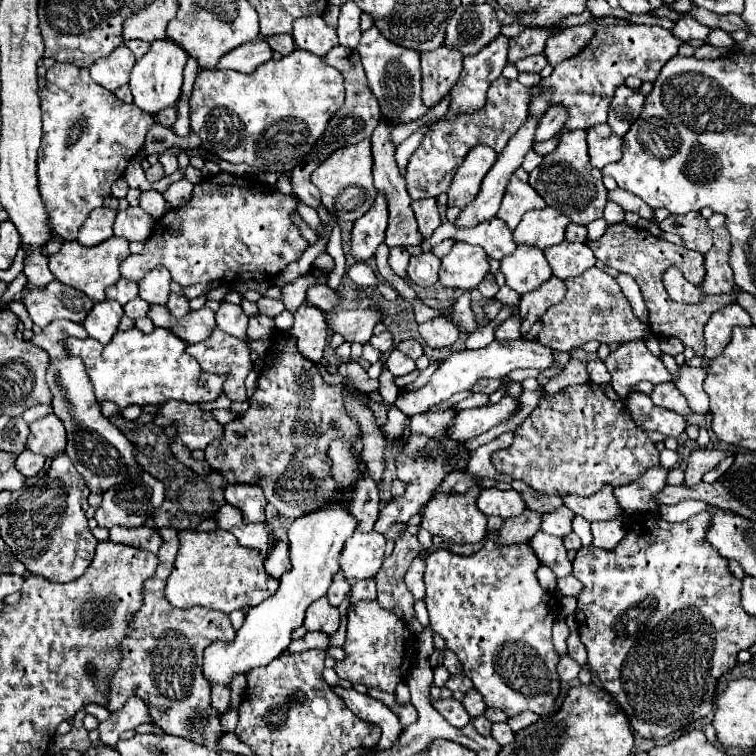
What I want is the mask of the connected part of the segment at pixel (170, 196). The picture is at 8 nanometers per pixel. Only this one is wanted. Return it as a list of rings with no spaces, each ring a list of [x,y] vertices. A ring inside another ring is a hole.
[[[183,179],[183,181],[171,183],[171,185],[165,189],[163,197],[165,197],[165,201],[167,201],[173,209],[177,209],[177,207],[181,207],[181,205],[185,205],[185,203],[189,201],[191,193],[193,193],[193,183],[189,183],[187,179]]]

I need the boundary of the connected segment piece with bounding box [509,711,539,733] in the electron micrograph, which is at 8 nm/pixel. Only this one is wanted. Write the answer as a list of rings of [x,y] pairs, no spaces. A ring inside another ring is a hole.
[[[523,711],[523,713],[519,713],[519,715],[515,715],[515,717],[509,719],[509,727],[517,733],[519,729],[527,727],[529,723],[535,723],[537,719],[539,719],[539,715],[535,715],[531,711]]]

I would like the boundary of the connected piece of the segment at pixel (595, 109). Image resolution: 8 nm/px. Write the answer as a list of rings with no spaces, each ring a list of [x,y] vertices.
[[[601,25],[589,45],[575,57],[559,63],[547,79],[531,89],[531,99],[551,89],[551,105],[563,105],[567,121],[559,133],[573,129],[589,129],[597,123],[607,123],[607,109],[613,101],[615,87],[623,85],[629,75],[641,81],[655,81],[663,65],[677,55],[681,39],[671,31],[653,25]]]

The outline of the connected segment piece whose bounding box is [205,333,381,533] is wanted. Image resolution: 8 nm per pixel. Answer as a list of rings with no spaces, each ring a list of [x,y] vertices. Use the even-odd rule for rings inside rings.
[[[277,333],[277,343],[283,347],[271,349],[271,361],[275,365],[267,365],[263,373],[259,373],[257,379],[257,391],[253,395],[251,409],[247,409],[241,419],[235,419],[225,425],[225,435],[205,449],[205,461],[209,467],[217,473],[221,473],[229,483],[253,483],[263,489],[265,499],[279,511],[281,517],[297,519],[303,517],[303,513],[313,513],[321,509],[321,505],[335,501],[345,501],[345,507],[353,517],[357,517],[357,531],[369,533],[373,531],[373,525],[379,517],[381,501],[379,501],[379,489],[373,477],[369,477],[369,471],[365,469],[363,457],[361,457],[361,429],[357,429],[357,423],[353,417],[345,413],[341,387],[327,385],[323,377],[319,375],[313,361],[303,357],[297,351],[297,343],[289,333]],[[333,439],[345,439],[353,445],[353,455],[357,455],[361,465],[361,477],[357,485],[353,485],[351,491],[343,491],[331,473],[331,461],[329,461],[329,443]]]

